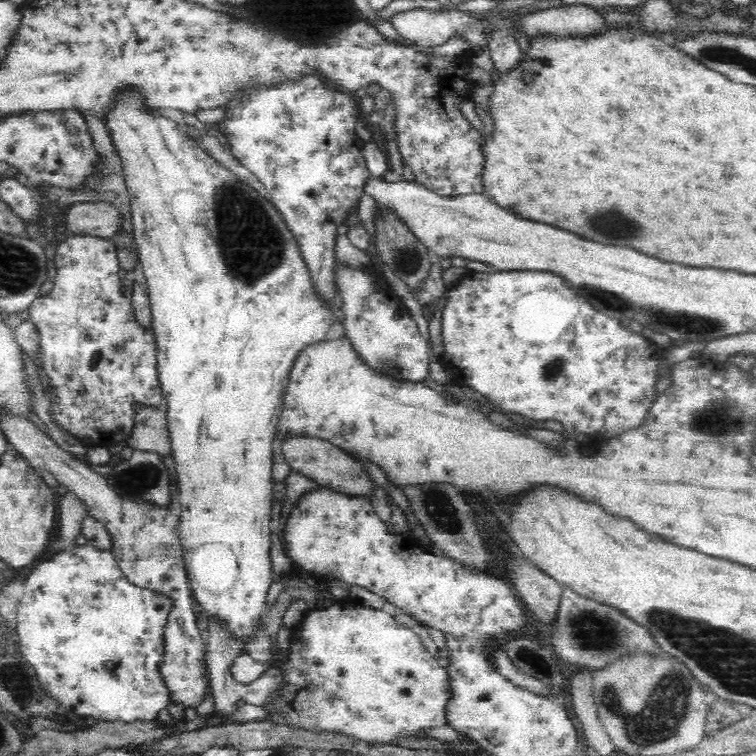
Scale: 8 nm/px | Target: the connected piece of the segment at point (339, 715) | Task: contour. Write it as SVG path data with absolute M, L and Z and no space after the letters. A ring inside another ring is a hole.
M336 603L326 610L312 612L293 632L290 654L283 663L282 671L285 674L288 688L284 692L284 700L278 705L272 706L280 706L284 714L280 719L275 720L281 720L286 725L307 728L308 730L338 730L351 734L355 738L361 738L362 741L378 743L391 743L392 739L413 736L413 733L420 728L436 728L445 725L446 704L450 695L446 669L440 667L438 658L432 657L426 651L416 633L398 623L392 615L384 611L364 607L360 603L356 607L354 604Z

